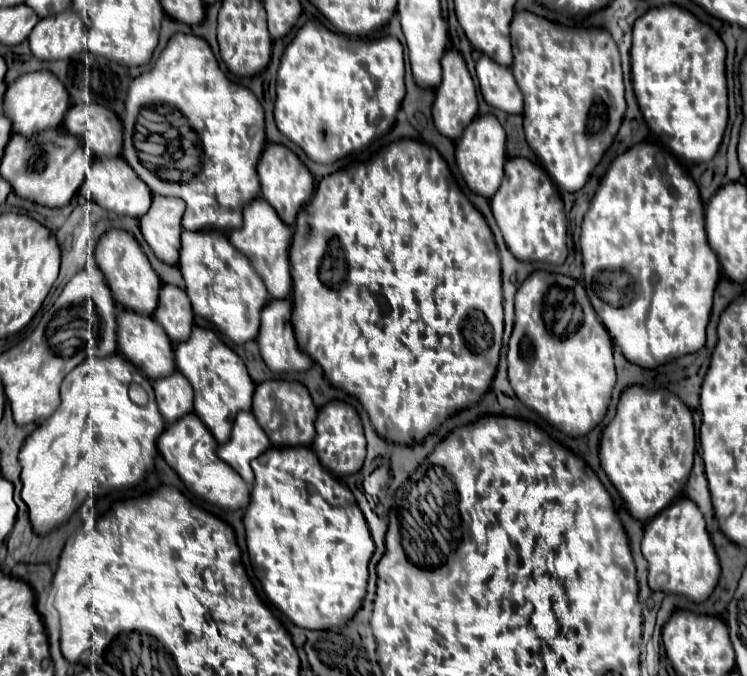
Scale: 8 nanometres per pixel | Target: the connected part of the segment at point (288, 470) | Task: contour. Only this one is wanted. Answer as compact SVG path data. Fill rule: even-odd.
M270 448L252 460L256 474L250 506L244 514L246 546L254 566L264 570L262 588L268 600L278 606L296 626L306 630L344 628L360 610L366 584L368 562L374 554L374 542L364 520L364 514L354 504L350 490L334 474L330 474L310 448Z

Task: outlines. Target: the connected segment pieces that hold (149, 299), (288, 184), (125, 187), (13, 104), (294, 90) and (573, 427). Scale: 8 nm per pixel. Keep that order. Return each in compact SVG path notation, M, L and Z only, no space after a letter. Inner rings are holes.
M108 230L106 234L102 234L102 238L96 244L96 264L102 270L114 300L118 304L122 304L126 310L136 312L136 314L144 314L144 316L152 316L156 312L156 304L158 304L158 292L162 288L162 282L158 278L158 274L152 270L146 254L142 252L140 244L136 242L136 238L124 230Z
M268 144L258 162L258 178L262 186L262 198L276 210L284 224L292 226L296 222L300 208L308 204L314 192L314 178L308 172L308 168L298 160L296 154L292 154L282 144Z
M106 158L106 160L96 160L92 164L92 170L88 174L88 188L92 192L92 200L118 214L118 216L132 216L140 218L144 212L148 212L152 204L152 192L148 192L148 186L132 172L128 162L124 158Z
M32 72L20 76L12 86L8 86L4 106L6 116L12 122L12 132L32 138L44 130L58 128L62 124L64 114L70 108L70 98L60 80L56 80L56 76L52 76L50 72Z
M306 22L282 54L276 86L274 118L278 130L304 150L316 164L334 164L336 160L364 150L374 138L384 136L396 120L396 112L406 94L404 86L404 48L392 38L362 40L330 32L320 22Z
M534 272L516 292L516 324L508 342L508 378L518 400L546 418L554 428L570 438L586 436L596 428L610 406L616 386L612 340L592 310L586 290L574 278L550 272Z

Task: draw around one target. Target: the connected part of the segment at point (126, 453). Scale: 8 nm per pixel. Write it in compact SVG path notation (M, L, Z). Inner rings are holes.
M112 354L106 358L86 358L82 364L78 364L62 382L60 408L50 418L38 424L38 428L28 436L24 448L20 450L20 496L28 506L34 532L40 536L50 534L52 530L66 524L72 514L79 514L81 520L85 520L95 508L97 500L110 491L142 484L146 474L154 468L154 458L158 454L156 440L164 428L166 422L156 406L150 380L138 368L132 368L132 364L124 360L124 356ZM134 374L136 384L140 384L148 394L148 404L144 408L132 404L128 398L128 386L132 384Z

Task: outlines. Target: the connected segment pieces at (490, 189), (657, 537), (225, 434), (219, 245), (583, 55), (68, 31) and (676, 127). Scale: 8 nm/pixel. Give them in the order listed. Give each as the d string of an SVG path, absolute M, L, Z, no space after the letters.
M476 116L476 120L472 120L472 124L464 130L460 140L456 142L456 164L460 168L466 186L474 194L480 194L486 200L490 200L502 184L504 162L506 162L506 136L500 122L494 116Z
M688 498L674 500L668 508L664 508L664 512L646 524L642 554L648 562L648 586L652 592L678 594L702 604L718 584L720 562L710 542L704 516Z
M194 326L190 340L174 346L176 368L188 378L194 388L194 412L206 424L206 428L216 436L218 444L228 442L232 424L240 412L250 412L252 392L256 384L252 382L242 358L232 352L212 330Z
M184 230L178 266L184 276L186 294L192 300L194 314L206 318L238 346L256 338L260 328L260 308L268 304L270 296L264 288L264 280L260 280L260 274L252 268L250 260L230 244L226 232Z
M516 12L512 24L512 74L524 94L524 132L538 162L562 192L578 192L588 182L590 172L598 166L610 148L626 112L620 54L616 42L606 30L570 30L538 18L530 12Z
M74 10L42 18L28 38L30 50L42 62L66 60L84 50L84 28L82 18Z
M652 8L634 24L630 62L636 102L660 142L686 162L708 162L722 144L728 122L724 58L720 36L684 8Z

